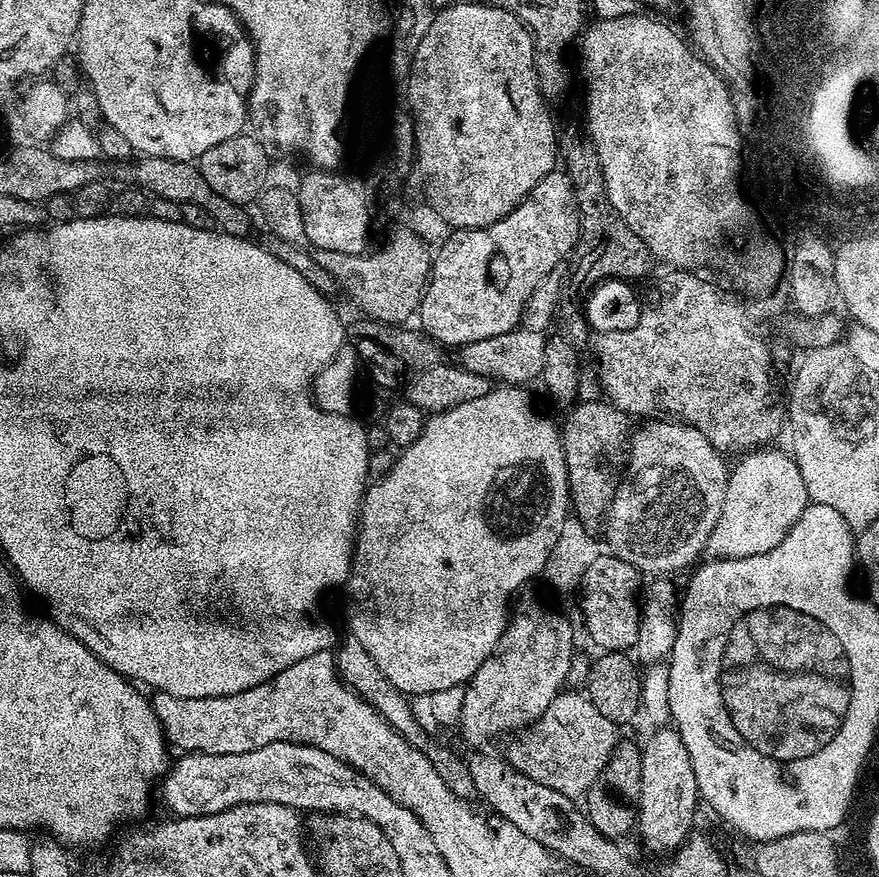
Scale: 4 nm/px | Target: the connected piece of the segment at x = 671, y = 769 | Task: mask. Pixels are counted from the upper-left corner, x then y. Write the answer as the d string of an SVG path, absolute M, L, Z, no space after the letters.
M659 727L640 754L640 795L638 797L638 833L652 852L675 853L693 831L696 800L701 799L700 787L694 778L694 766L675 727Z

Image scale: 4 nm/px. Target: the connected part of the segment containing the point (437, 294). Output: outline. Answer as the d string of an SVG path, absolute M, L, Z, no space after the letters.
M526 206L526 210L518 211L518 220L524 220L522 224L514 226L514 213L509 212L506 215L506 222L495 220L494 223L488 224L485 228L466 228L457 231L457 238L452 240L447 246L436 248L434 252L434 259L432 261L431 269L428 273L428 282L424 285L424 296L420 300L420 312L418 321L419 327L423 329L429 337L435 341L451 340L451 341L465 341L471 340L472 343L478 342L480 339L490 339L495 335L506 334L508 331L515 329L521 323L524 310L528 306L528 299L532 291L536 289L540 280L552 275L552 268L560 261L561 257L561 241L558 239L558 233L552 229L553 223L550 220L536 220L536 208Z

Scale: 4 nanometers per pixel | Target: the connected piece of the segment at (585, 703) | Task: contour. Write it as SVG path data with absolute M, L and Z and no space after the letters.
M583 691L561 692L551 700L547 708L536 721L529 736L518 741L508 754L509 761L536 782L558 790L567 796L580 798L596 784L596 779L605 775L608 762L618 743L618 725Z

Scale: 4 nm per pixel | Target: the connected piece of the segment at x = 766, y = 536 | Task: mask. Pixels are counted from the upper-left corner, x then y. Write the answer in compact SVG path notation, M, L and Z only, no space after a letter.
M774 447L749 451L745 460L731 469L722 514L708 539L709 557L733 560L774 550L808 507L810 499L802 470L789 453L787 456Z

